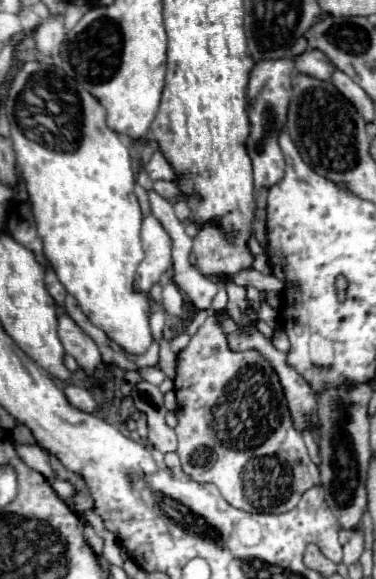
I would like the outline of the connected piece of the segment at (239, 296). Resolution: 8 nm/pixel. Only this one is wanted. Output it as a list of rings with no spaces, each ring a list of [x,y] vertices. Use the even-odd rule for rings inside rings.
[[[226,284],[226,292],[228,292],[228,314],[238,320],[238,322],[244,322],[246,316],[242,314],[250,304],[246,300],[246,288],[240,288],[240,286],[234,286],[234,284]]]

